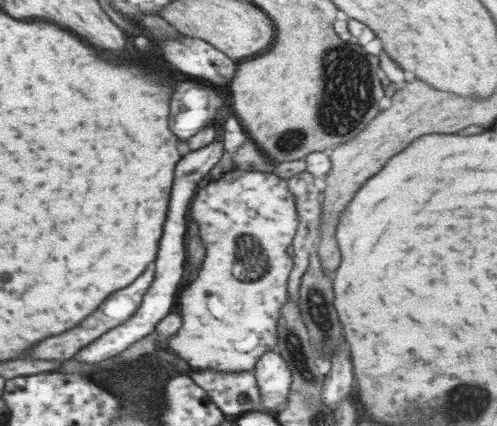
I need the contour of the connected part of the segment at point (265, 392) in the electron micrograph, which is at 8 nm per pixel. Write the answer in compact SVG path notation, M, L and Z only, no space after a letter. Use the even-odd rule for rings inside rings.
M271 349L255 363L253 370L261 398L261 409L280 409L281 403L287 401L291 386L291 372L285 360Z

